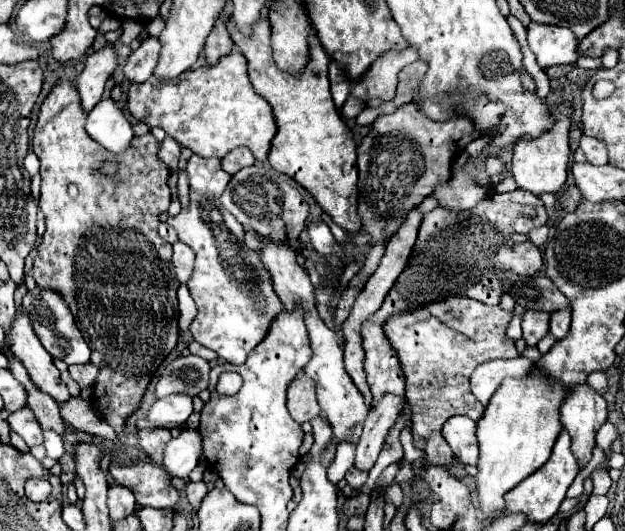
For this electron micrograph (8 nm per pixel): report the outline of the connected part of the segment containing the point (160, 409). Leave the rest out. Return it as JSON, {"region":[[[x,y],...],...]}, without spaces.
{"region":[[[175,393],[163,399],[157,399],[149,411],[149,421],[157,427],[171,427],[185,423],[193,413],[193,399],[185,393]]]}

